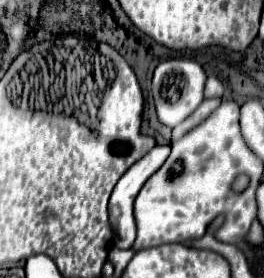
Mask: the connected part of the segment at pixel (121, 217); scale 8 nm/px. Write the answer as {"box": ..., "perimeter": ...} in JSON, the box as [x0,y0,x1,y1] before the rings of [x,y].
{"box":[110,145,170,249],"perimeter":[[[156,145],[144,159],[136,161],[116,183],[110,197],[110,225],[114,231],[114,245],[118,249],[130,249],[136,239],[136,223],[134,223],[134,199],[142,185],[152,177],[168,159],[170,147]]]}

